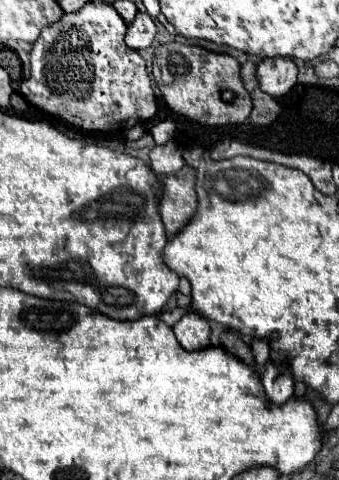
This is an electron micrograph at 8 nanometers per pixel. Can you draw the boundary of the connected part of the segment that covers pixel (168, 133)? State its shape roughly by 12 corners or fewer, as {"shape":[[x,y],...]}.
{"shape":[[161,120],[151,128],[157,144],[167,144],[177,132],[173,120]]}

